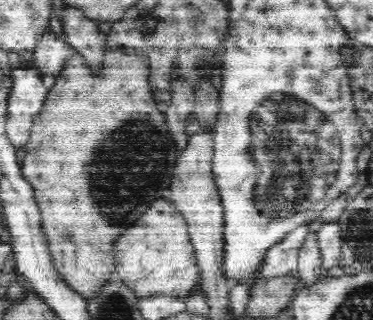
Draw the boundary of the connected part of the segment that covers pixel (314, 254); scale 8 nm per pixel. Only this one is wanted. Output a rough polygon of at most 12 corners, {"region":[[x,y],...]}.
{"region":[[309,232],[296,273],[310,287],[323,271],[317,233]]}

